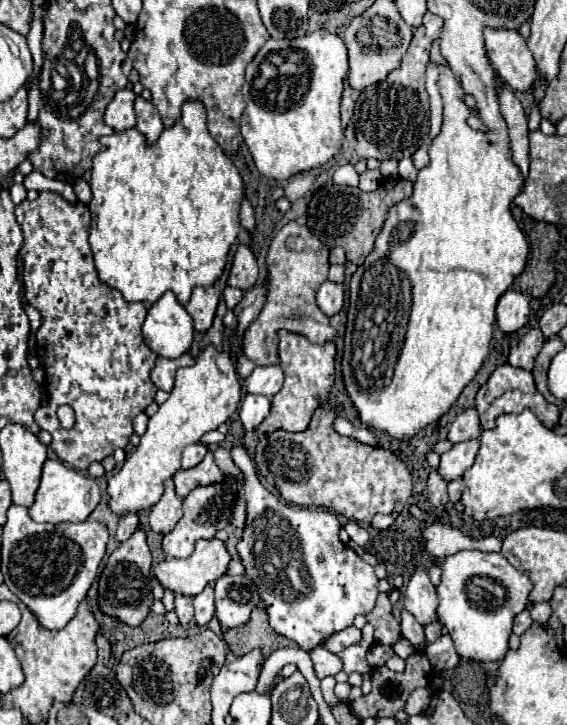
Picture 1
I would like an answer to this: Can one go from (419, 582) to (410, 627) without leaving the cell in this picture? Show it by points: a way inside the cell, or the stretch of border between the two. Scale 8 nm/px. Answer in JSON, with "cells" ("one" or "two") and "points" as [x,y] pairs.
{"cells":"two","points":[[401,608],[408,610],[408,612],[411,612],[416,617],[416,620],[418,620],[418,622],[421,625],[423,625]]}

